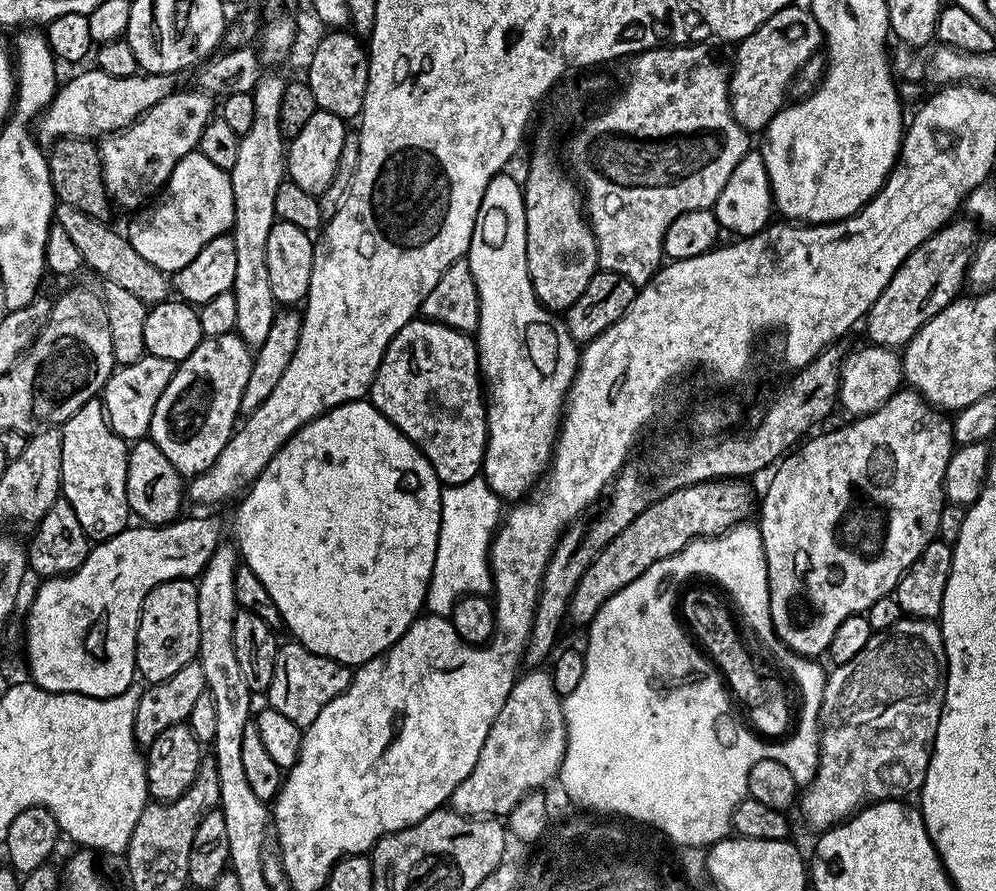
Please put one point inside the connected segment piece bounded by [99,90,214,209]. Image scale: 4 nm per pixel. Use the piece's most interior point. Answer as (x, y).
(137, 161)

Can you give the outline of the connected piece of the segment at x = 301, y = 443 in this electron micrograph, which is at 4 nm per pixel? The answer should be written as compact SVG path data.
M367 399L352 400L349 404L329 408L327 412L302 426L282 445L278 454L270 458L262 474L243 493L244 501L236 508L236 517L232 520L232 532L236 535L234 543L243 563L254 570L262 586L266 586L266 594L270 594L283 627L288 627L296 635L293 636L295 643L308 648L314 654L334 658L349 666L359 666L376 656L383 656L394 642L398 642L398 638L402 638L402 634L425 607L440 537L441 491L442 485L434 474L432 464L416 449L414 442L410 442L410 438L400 433Z

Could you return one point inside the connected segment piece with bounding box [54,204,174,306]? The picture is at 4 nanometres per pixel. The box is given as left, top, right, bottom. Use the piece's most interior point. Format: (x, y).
(109, 253)

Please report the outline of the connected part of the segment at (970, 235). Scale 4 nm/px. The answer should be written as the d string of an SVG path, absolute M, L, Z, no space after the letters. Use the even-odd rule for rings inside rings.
M953 219L926 242L922 242L922 246L914 249L900 263L894 278L886 282L886 290L878 294L866 317L868 336L872 339L869 341L873 345L899 349L912 340L918 329L934 318L934 314L938 314L961 295L960 287L965 287L978 235L975 223L960 219Z

